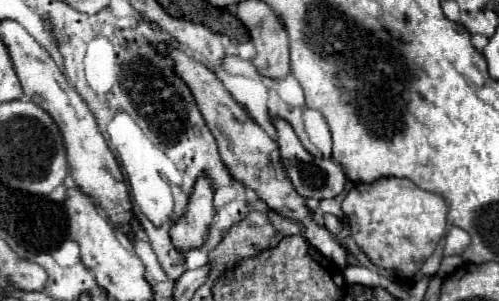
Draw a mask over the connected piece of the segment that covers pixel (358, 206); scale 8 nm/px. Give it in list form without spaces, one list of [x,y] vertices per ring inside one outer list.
[[[389,176],[371,184],[353,184],[341,210],[347,216],[355,244],[375,266],[395,272],[401,282],[411,282],[415,278],[447,228],[447,202],[433,192],[417,188],[407,178]]]

